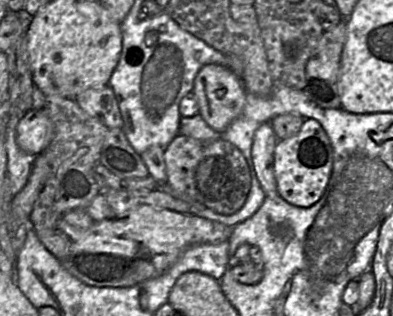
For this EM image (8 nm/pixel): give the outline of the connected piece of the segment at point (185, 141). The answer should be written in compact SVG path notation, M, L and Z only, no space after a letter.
M177 135L164 149L167 182L170 188L221 215L233 215L246 202L251 175L242 153L222 139L203 142L184 135Z

